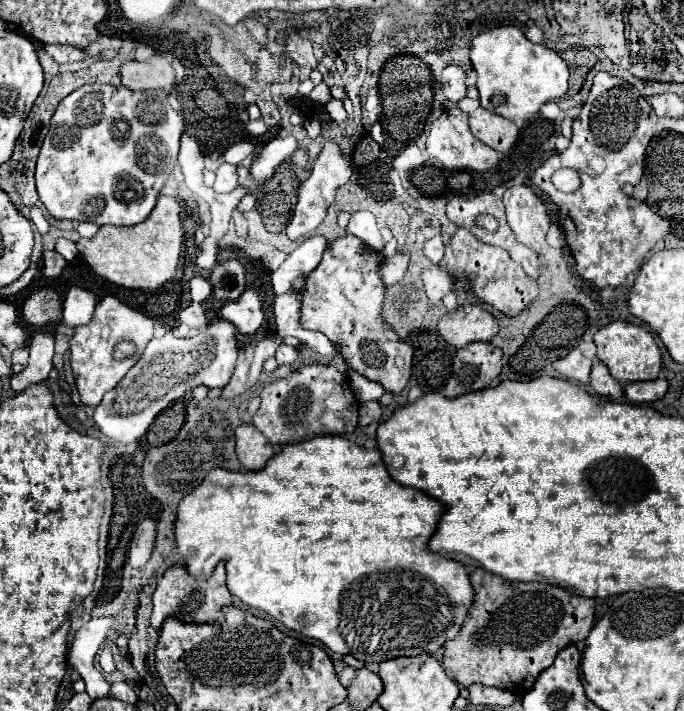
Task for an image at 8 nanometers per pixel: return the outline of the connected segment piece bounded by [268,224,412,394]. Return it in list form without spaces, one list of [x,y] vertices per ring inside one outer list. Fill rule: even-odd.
[[[288,224],[280,232],[272,232],[272,228],[268,228],[268,234],[272,234],[274,238],[276,238],[276,234],[284,232],[284,242],[288,242],[284,248],[274,246],[275,250],[288,254],[286,260],[282,262],[282,266],[272,272],[274,292],[284,294],[284,292],[292,290],[294,280],[306,276],[304,288],[300,292],[302,294],[302,310],[300,310],[302,328],[326,334],[334,344],[340,346],[340,354],[342,354],[344,362],[354,372],[366,376],[368,380],[380,382],[388,392],[400,394],[412,374],[412,348],[410,348],[410,344],[402,342],[396,336],[396,332],[382,318],[386,284],[382,282],[380,268],[382,268],[384,258],[376,250],[368,248],[364,244],[364,240],[360,240],[358,236],[354,236],[350,232],[328,242],[328,246],[326,246],[324,236],[311,235],[311,232],[313,234],[317,228],[318,226],[314,230],[310,230],[308,234],[300,236],[298,240],[288,238],[288,230],[292,232],[292,228]],[[294,241],[299,244],[291,248],[289,244]]]

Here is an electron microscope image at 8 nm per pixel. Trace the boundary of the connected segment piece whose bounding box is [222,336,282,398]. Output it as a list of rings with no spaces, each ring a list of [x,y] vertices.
[[[270,336],[270,338],[264,338],[260,342],[254,342],[250,346],[242,348],[238,362],[236,362],[236,370],[234,370],[230,382],[224,386],[222,396],[234,398],[238,394],[242,394],[244,390],[252,388],[258,382],[262,364],[274,356],[274,352],[280,344],[282,344],[280,336]]]

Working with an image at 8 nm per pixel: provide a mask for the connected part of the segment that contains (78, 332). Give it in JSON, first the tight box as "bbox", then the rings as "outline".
{"bbox":[70,296,154,406],"outline":[[[104,296],[102,300],[98,300],[92,320],[84,326],[76,326],[70,338],[70,366],[82,404],[98,406],[102,396],[124,378],[132,364],[140,360],[152,336],[154,336],[152,318],[122,304],[114,296]]]}

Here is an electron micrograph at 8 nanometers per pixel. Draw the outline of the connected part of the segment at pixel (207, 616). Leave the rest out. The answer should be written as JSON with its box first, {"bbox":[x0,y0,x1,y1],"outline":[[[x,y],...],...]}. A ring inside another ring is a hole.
{"bbox":[150,562,232,630],"outline":[[[220,562],[220,566],[216,566],[212,578],[200,580],[200,582],[196,582],[184,570],[184,566],[174,566],[174,568],[166,570],[166,574],[162,576],[162,580],[158,582],[158,586],[152,594],[154,610],[152,610],[152,616],[150,616],[150,624],[152,624],[154,630],[160,630],[164,620],[174,616],[174,612],[176,612],[178,620],[192,620],[192,624],[222,622],[224,620],[222,608],[230,606],[230,602],[232,602],[232,596],[228,594],[228,588],[226,588],[226,570],[224,570],[222,562]]]}

